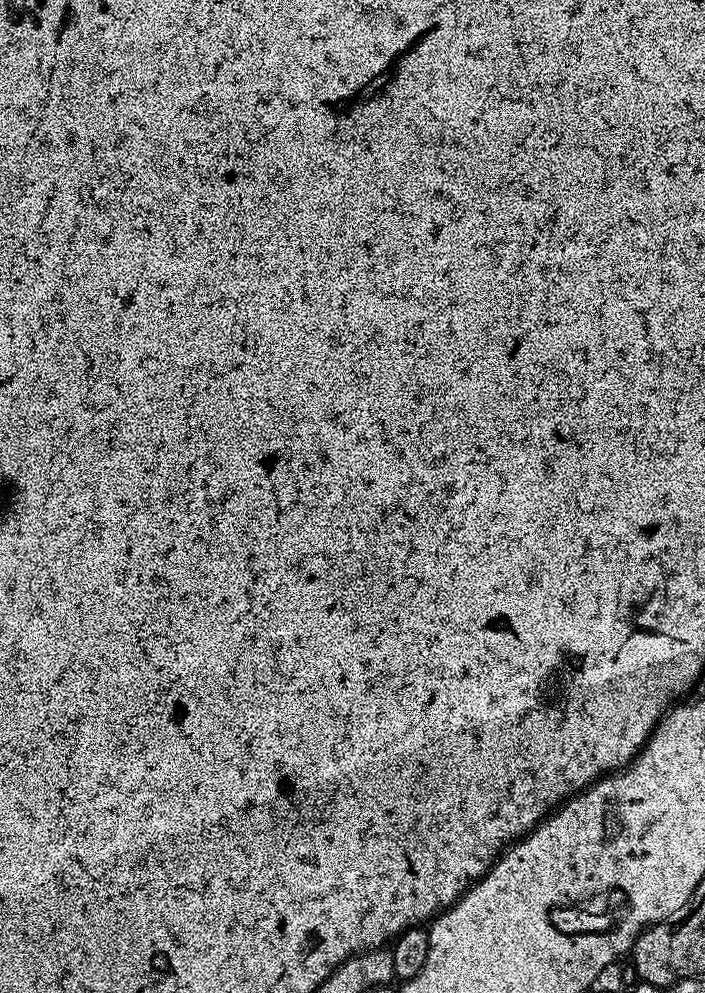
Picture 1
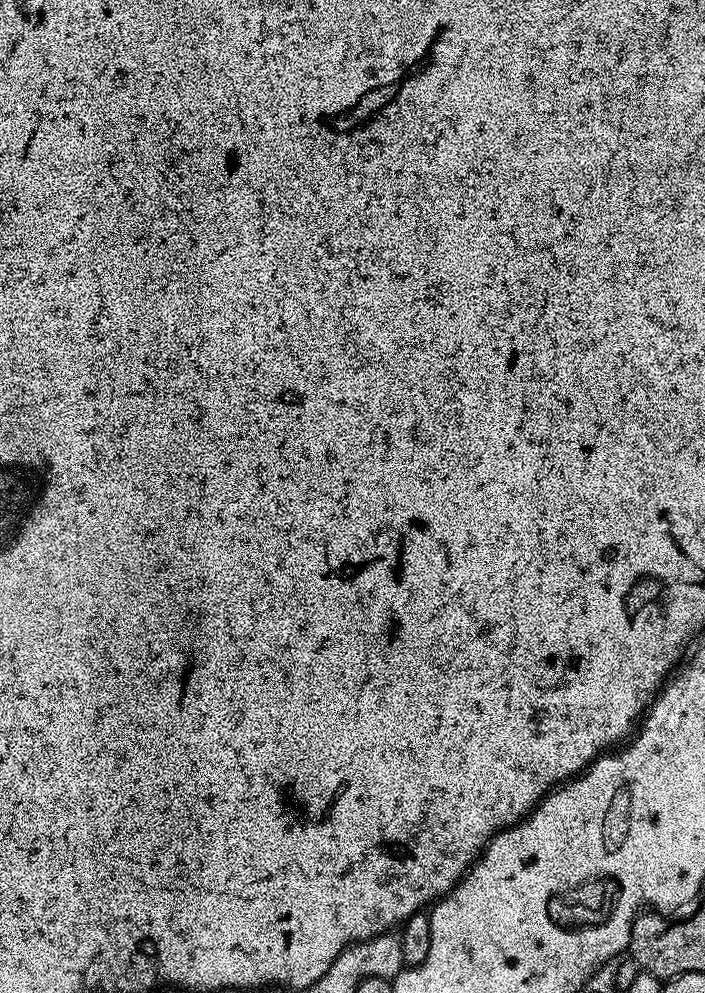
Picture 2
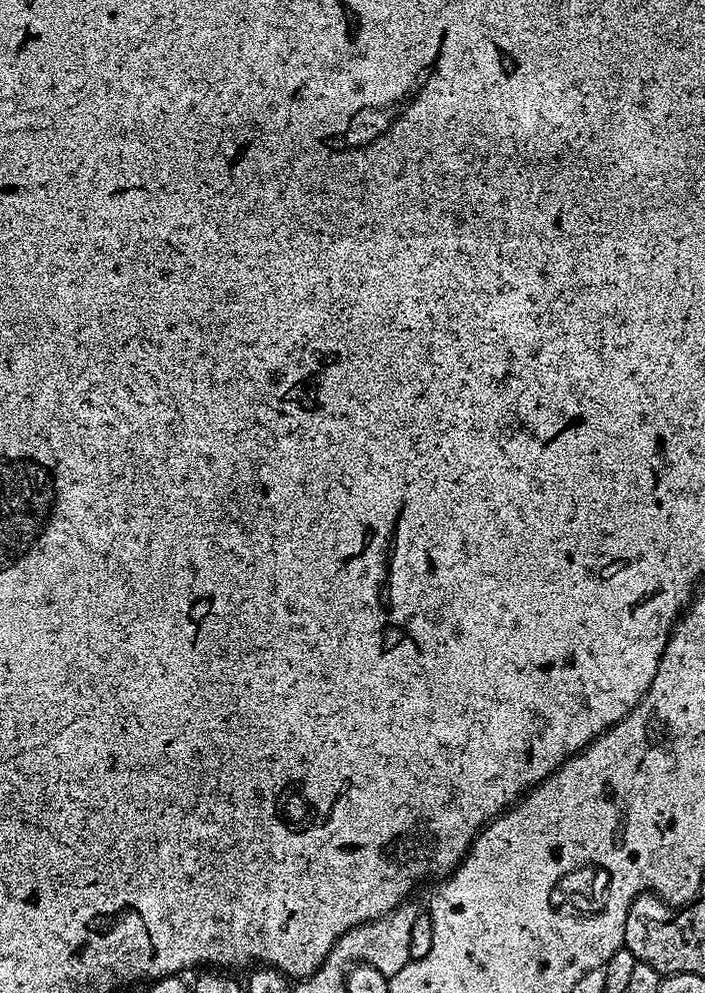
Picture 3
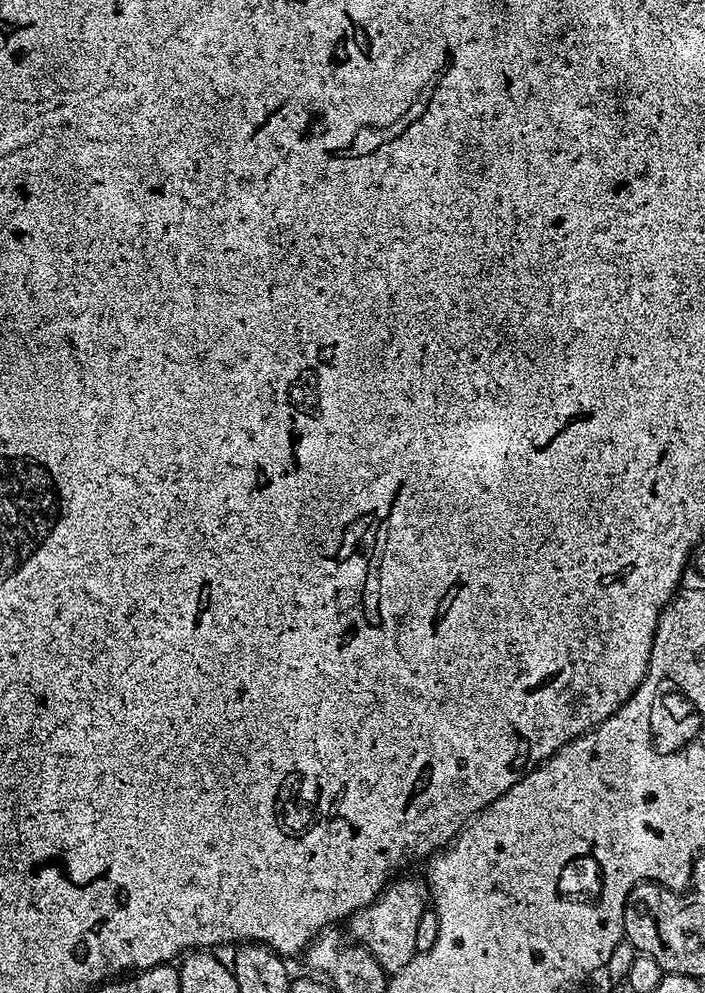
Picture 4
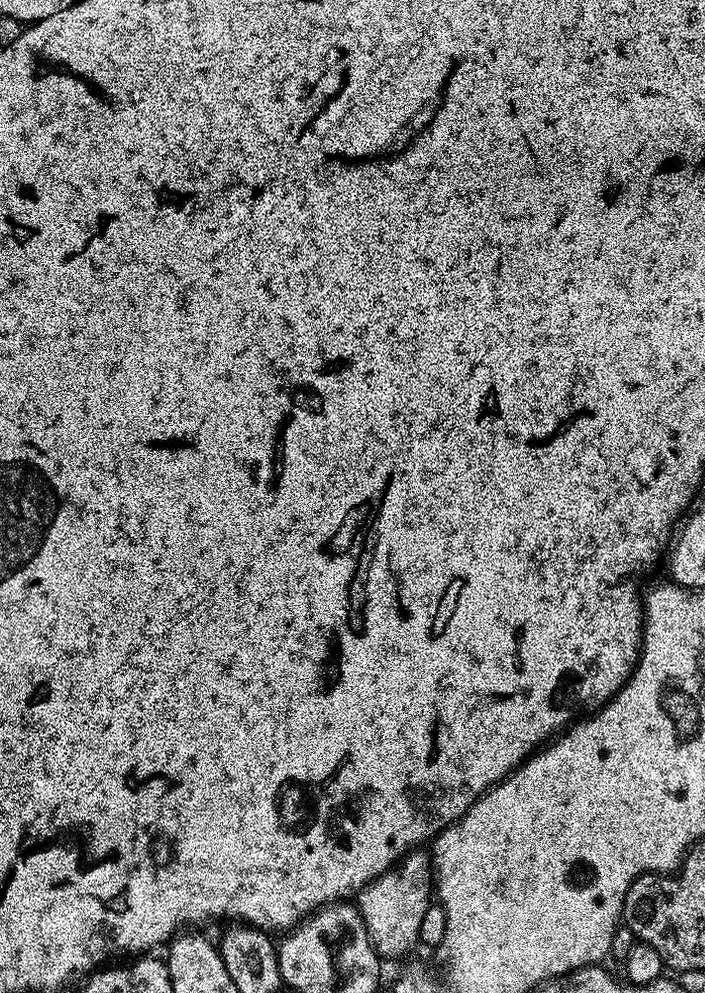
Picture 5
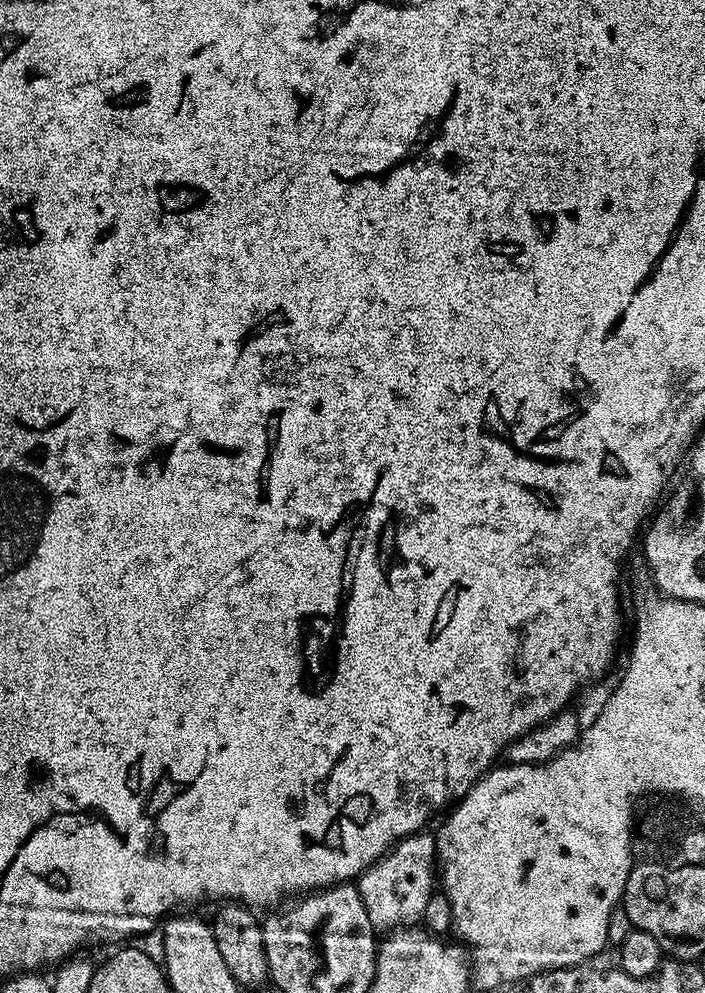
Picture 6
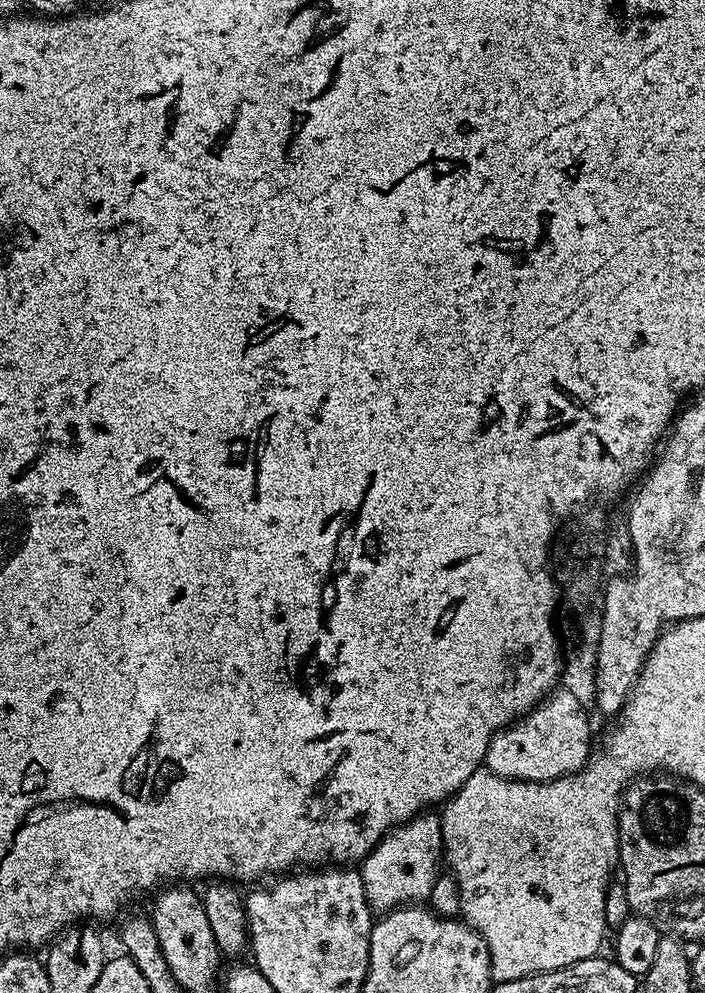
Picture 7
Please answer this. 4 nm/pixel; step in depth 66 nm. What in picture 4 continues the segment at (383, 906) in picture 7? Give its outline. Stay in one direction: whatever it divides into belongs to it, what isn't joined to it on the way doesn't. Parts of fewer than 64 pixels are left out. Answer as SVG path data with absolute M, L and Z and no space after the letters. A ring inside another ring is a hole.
M407 876L393 879L384 889L379 900L358 910L346 921L349 932L347 935L369 949L375 960L389 974L402 970L406 962L410 962L418 955L414 946L418 922L422 919L422 914L426 911L426 905L430 900L427 883L423 879L415 880L414 877Z

